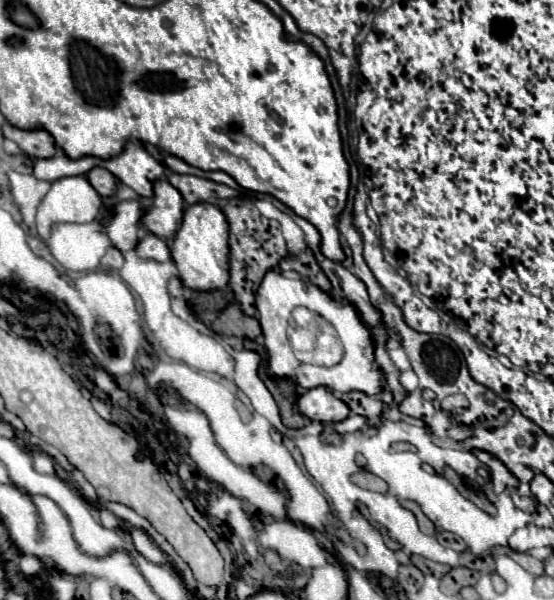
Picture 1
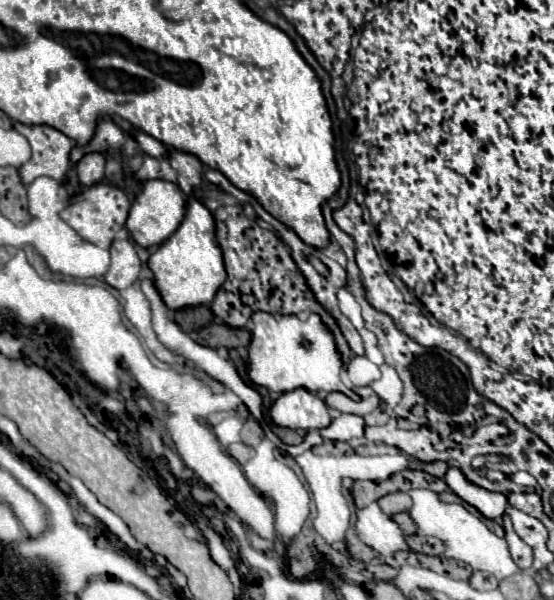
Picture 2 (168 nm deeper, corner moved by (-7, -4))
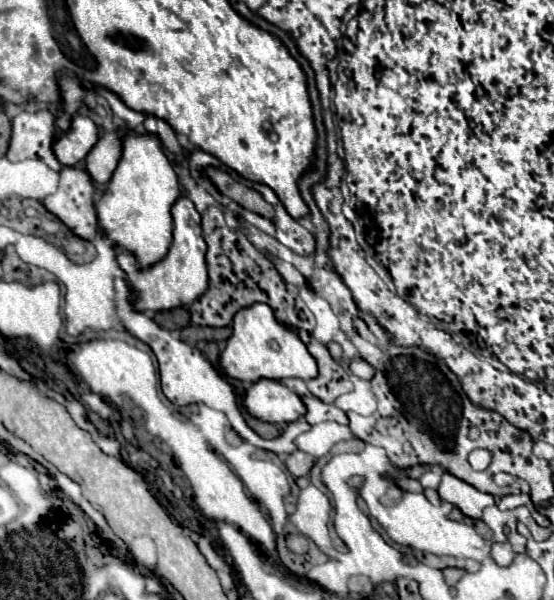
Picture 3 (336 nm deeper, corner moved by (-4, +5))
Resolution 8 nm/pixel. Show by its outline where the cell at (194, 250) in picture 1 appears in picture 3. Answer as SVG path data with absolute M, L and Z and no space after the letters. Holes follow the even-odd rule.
M181 197L173 205L173 243L165 259L155 263L149 269L139 269L137 261L131 253L117 253L117 263L125 271L125 281L135 289L135 309L139 311L169 311L175 307L187 307L191 305L199 295L207 291L209 275L207 275L207 263L205 263L205 251L207 245L201 237L201 215L197 213L191 199Z

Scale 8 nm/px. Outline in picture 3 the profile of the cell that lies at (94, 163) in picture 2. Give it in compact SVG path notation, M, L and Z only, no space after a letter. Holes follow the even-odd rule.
M77 113L71 119L71 127L55 137L53 153L61 165L79 167L95 143L97 143L95 123L87 115Z

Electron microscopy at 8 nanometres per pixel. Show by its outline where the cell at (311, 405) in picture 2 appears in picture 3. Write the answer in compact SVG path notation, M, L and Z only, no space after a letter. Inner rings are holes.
M259 379L255 381L243 397L243 407L255 419L267 423L291 423L305 415L305 405L299 395L285 387L281 381Z

